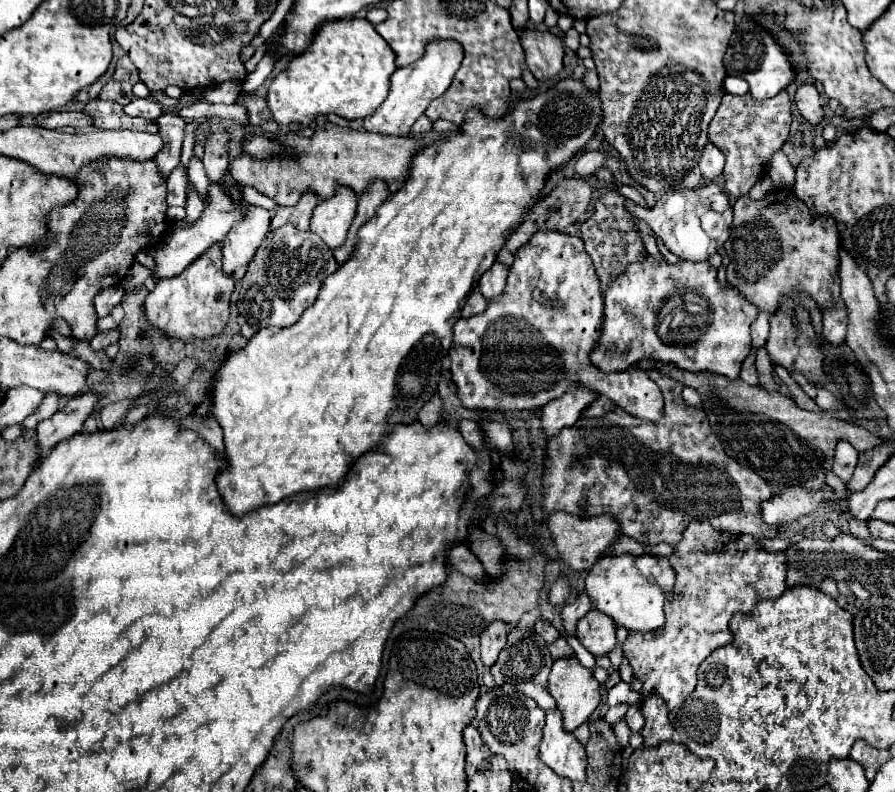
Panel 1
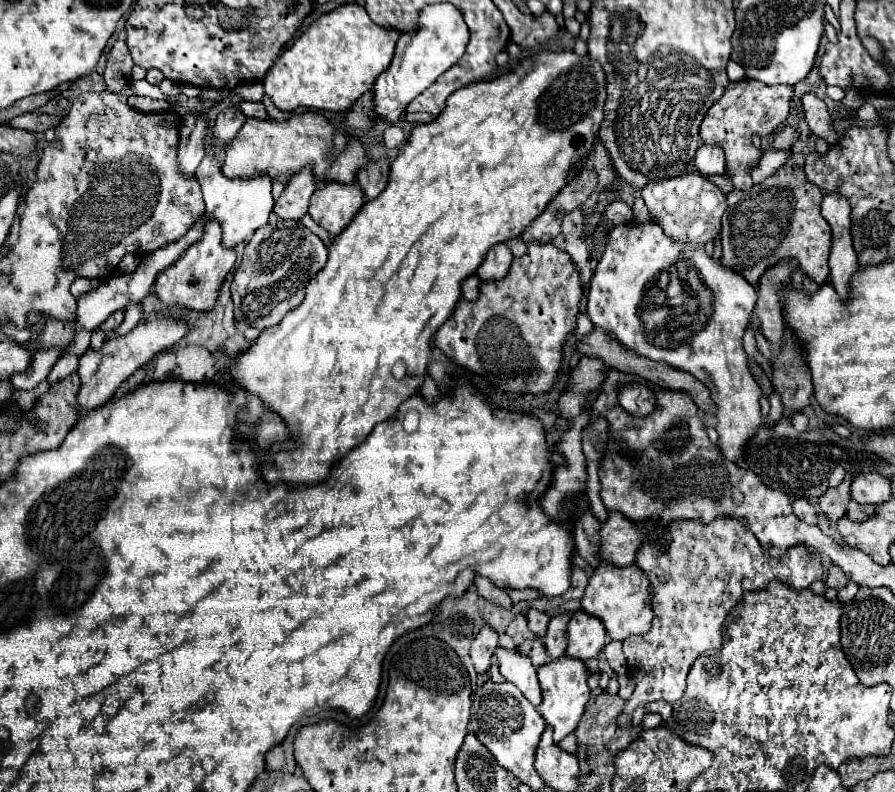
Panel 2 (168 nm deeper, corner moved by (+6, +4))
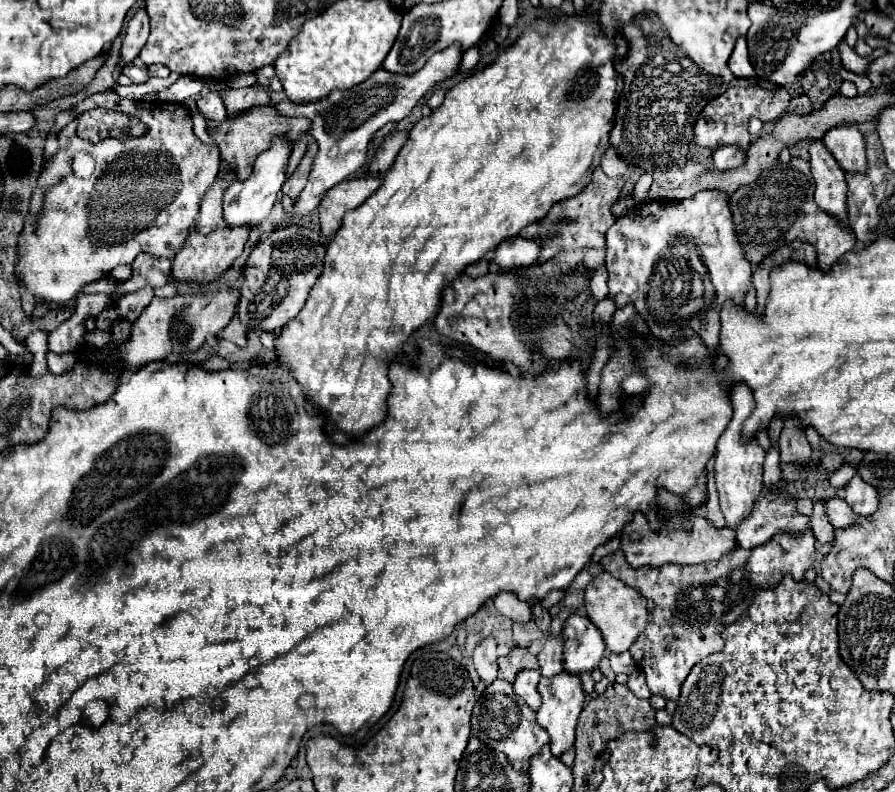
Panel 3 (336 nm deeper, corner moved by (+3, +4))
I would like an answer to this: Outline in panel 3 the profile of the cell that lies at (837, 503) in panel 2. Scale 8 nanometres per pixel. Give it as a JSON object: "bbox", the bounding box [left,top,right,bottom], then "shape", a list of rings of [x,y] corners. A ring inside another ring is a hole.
{"bbox":[810,500,836,544],"shape":[[[822,500],[814,502],[814,512],[810,516],[810,528],[812,528],[814,536],[816,536],[816,540],[820,540],[822,544],[830,542],[834,538],[836,528],[830,524],[828,514],[826,514],[826,506],[824,506]]]}

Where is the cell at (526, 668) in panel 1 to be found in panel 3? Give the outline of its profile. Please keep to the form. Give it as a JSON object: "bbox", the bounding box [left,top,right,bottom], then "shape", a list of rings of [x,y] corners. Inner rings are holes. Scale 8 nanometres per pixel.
{"bbox":[514,670,540,710],"shape":[[[520,670],[516,674],[516,680],[514,680],[516,694],[522,696],[524,702],[532,710],[540,708],[540,694],[538,694],[538,688],[536,688],[538,680],[540,680],[540,672],[538,670]]]}

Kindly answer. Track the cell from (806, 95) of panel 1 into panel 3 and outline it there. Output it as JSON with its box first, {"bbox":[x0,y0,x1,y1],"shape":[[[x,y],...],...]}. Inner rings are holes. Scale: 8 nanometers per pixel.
{"bbox":[822,126,866,172],"shape":[[[836,126],[830,128],[822,142],[832,152],[836,162],[848,172],[864,172],[866,168],[866,148],[864,136],[856,126]]]}

